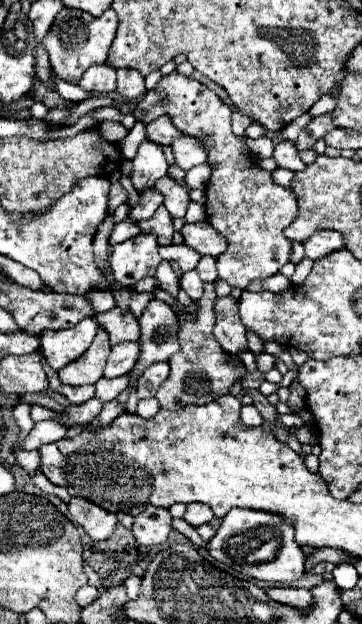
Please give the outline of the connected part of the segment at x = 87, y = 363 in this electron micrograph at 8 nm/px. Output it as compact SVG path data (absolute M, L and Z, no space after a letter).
M99 330L89 350L81 358L73 360L69 366L59 370L59 380L67 386L95 384L103 376L103 368L105 368L109 350L111 350L109 338L103 330Z

